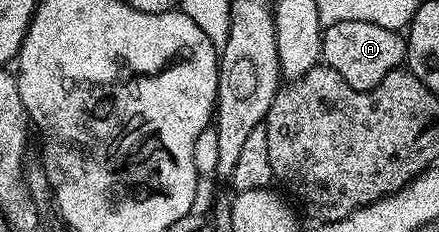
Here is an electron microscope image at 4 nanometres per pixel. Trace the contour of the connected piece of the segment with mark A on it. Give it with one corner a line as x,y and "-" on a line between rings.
338,22
324,28
320,41
322,60
325,65
338,74
354,90
370,90
386,78
386,74
397,71
406,60
406,40
397,29
378,26
374,22

